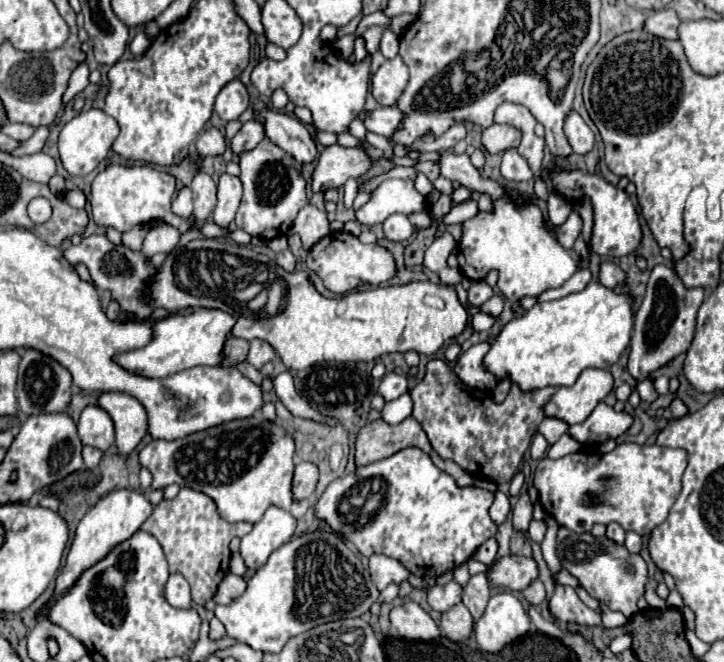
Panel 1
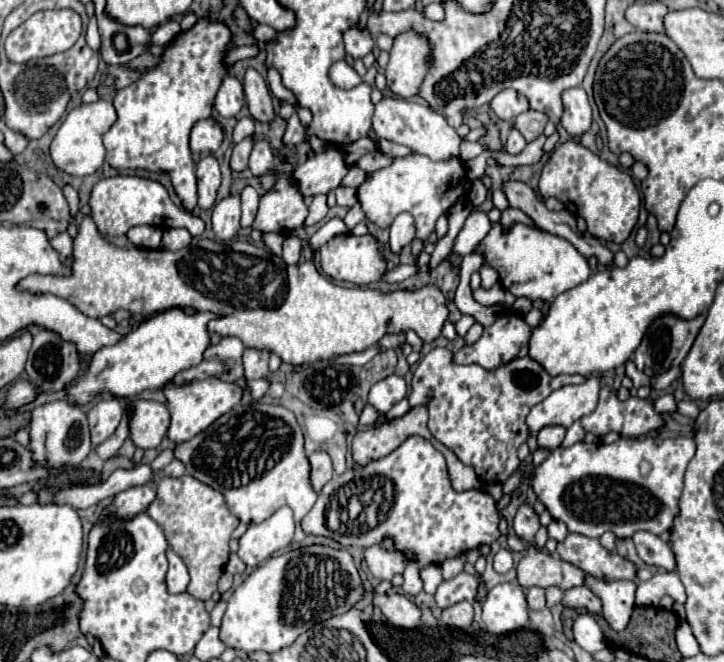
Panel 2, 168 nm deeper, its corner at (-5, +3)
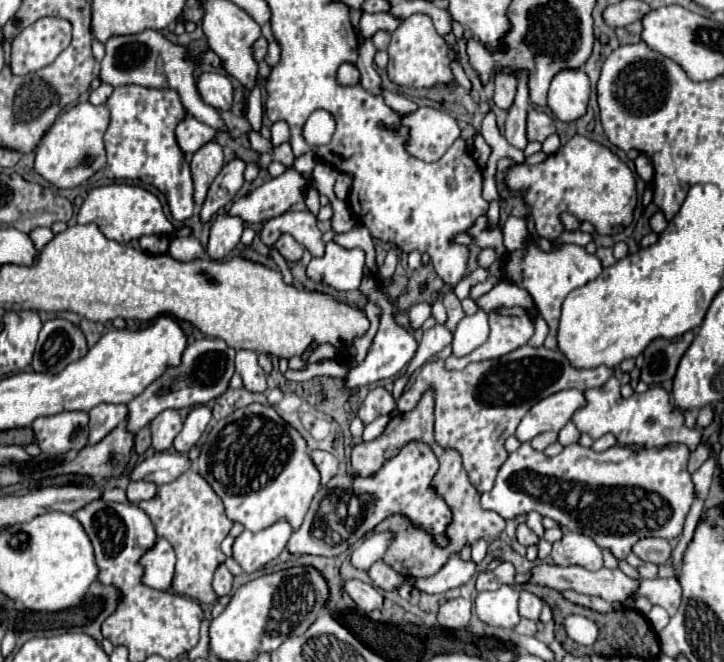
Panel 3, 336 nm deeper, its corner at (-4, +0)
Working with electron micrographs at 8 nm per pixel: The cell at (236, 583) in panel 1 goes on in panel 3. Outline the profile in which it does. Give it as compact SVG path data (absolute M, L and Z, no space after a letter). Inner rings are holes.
M220 565L214 573L214 591L216 591L216 595L220 595L220 597L228 595L230 585L232 585L232 575L224 565Z

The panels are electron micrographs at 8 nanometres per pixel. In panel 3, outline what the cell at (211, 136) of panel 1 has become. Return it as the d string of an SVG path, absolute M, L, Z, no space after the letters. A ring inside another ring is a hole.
M184 117L180 125L176 127L176 141L184 153L196 153L202 145L212 141L216 137L216 131L204 123L200 123L194 117Z

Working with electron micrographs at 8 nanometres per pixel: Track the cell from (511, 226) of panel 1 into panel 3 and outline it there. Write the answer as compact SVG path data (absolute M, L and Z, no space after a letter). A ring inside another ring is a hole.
M530 243L526 249L518 249L518 251L514 251L514 253L510 253L506 257L504 271L506 271L504 275L508 277L508 281L524 287L532 295L538 313L546 319L546 323L550 327L550 333L548 333L548 337L544 341L544 347L558 349L556 333L558 333L562 301L566 299L566 295L570 291L586 285L588 281L594 281L602 273L602 261L596 255L586 253L586 249L580 247L580 245L564 243L564 245L558 245L550 253L544 253L536 245Z

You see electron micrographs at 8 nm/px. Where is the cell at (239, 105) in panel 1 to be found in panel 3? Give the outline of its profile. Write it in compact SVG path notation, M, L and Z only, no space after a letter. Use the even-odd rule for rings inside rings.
M202 71L196 81L196 87L204 103L216 107L218 111L230 111L234 101L234 89L224 73Z

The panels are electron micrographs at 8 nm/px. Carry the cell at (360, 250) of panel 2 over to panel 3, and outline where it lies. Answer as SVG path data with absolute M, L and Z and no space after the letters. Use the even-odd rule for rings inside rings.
M334 241L326 243L324 257L314 257L306 275L312 281L322 281L336 291L358 289L364 273L364 251L360 249L344 249Z

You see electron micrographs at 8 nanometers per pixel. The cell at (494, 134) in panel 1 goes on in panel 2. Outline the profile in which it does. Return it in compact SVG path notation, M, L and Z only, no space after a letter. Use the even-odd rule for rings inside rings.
M527 110L513 120L513 128L517 128L527 142L535 140L543 132L545 124L547 124L547 116L537 110Z

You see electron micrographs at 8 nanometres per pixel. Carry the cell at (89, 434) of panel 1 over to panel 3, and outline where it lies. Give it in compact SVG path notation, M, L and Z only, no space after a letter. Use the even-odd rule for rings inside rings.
M100 403L90 411L90 443L98 443L104 439L128 413L126 405Z

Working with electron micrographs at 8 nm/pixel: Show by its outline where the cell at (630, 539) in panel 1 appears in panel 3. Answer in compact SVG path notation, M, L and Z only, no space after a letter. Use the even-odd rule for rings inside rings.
M646 537L646 539L640 539L632 553L636 557L640 557L642 561L650 561L650 563L656 563L656 565L662 565L670 559L670 553L672 553L672 547L666 539L654 539L654 537Z

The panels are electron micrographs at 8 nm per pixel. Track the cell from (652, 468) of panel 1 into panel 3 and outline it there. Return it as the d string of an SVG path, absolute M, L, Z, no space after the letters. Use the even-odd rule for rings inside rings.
M522 443L498 469L494 487L482 495L482 507L496 511L506 521L536 511L542 517L558 521L566 531L588 535L598 547L612 551L616 559L626 559L632 551L632 545L644 537L680 537L686 515L696 499L694 483L686 469L688 455L690 451L686 445L672 445L672 449L634 449L614 445L604 453L596 453L582 447L580 443L572 443L564 447L560 455L548 457L532 449L530 443Z

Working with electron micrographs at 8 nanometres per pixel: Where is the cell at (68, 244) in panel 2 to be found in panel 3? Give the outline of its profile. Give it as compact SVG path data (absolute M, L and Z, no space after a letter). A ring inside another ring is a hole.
M36 227L36 229L32 229L32 231L28 233L28 237L30 237L32 243L36 245L36 249L40 251L40 249L54 237L54 233L52 233L48 227Z

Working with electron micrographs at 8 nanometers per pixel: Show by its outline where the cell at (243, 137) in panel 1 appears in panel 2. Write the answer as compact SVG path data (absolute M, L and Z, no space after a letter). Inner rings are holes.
M247 136L239 144L235 144L233 154L231 154L231 168L233 170L245 170L251 150L253 150L253 136Z

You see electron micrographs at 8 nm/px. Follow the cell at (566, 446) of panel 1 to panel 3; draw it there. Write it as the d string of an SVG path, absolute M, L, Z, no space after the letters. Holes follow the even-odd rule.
M568 421L562 429L560 429L560 433L558 433L558 441L562 443L562 445L568 445L568 443L576 443L580 439L580 431L576 429L576 425L572 423L572 421Z

